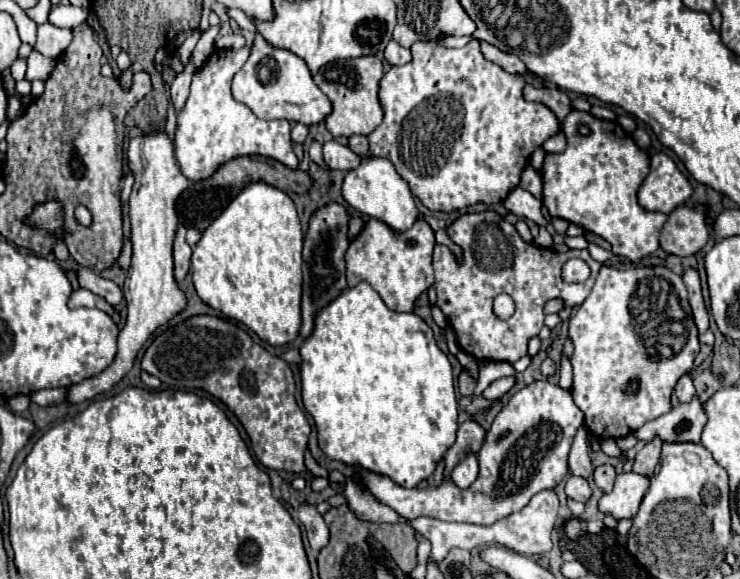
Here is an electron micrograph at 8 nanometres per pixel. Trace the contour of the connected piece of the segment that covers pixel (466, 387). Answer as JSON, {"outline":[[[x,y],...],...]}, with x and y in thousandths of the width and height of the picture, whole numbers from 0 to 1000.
{"outline":[[[626,639],[626,646],[620,649],[620,677],[623,677],[623,684],[636,684],[639,670],[642,670],[642,663],[639,663],[636,649],[631,646],[631,639]]]}

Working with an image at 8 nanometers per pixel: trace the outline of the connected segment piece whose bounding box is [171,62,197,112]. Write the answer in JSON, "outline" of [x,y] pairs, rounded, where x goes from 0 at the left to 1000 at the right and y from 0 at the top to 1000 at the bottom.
{"outline":[[[253,107],[250,117],[247,117],[247,124],[239,128],[236,142],[231,145],[231,173],[234,173],[234,183],[236,183],[239,193],[250,183],[250,173],[253,173],[253,166],[255,166],[258,135],[261,135],[264,124],[266,124],[266,117],[261,114],[261,107]]]}

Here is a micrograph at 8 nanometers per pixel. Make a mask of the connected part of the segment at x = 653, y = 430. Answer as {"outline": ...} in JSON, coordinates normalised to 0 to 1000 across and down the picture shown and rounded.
{"outline":[[[939,684],[928,698],[912,698],[907,712],[880,725],[869,739],[858,746],[858,753],[869,763],[880,763],[885,753],[896,763],[945,763],[947,739],[953,736],[953,712],[947,705],[947,691]]]}

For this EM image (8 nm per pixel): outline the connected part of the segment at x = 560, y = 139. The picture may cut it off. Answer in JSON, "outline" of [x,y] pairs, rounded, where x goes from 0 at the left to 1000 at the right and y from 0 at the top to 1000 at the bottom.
{"outline":[[[753,231],[753,235],[742,238],[742,242],[736,242],[736,249],[734,249],[736,263],[742,263],[742,266],[755,266],[755,263],[764,259],[764,252],[766,252],[764,231]]]}

